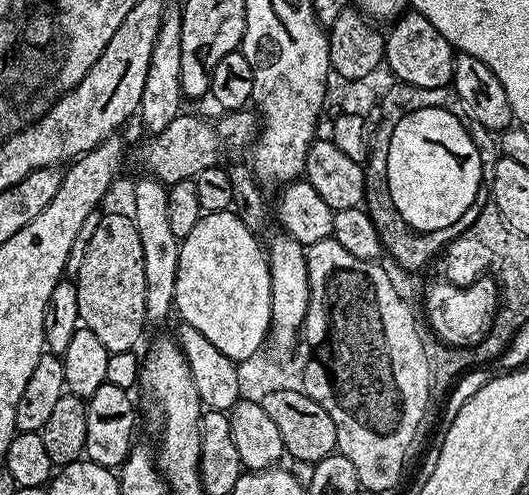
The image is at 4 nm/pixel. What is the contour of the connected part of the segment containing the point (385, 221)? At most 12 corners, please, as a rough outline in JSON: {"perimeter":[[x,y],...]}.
{"perimeter":[[368,138],[363,207],[384,252],[421,268],[467,227],[426,236],[412,229],[387,184],[389,145]]}

